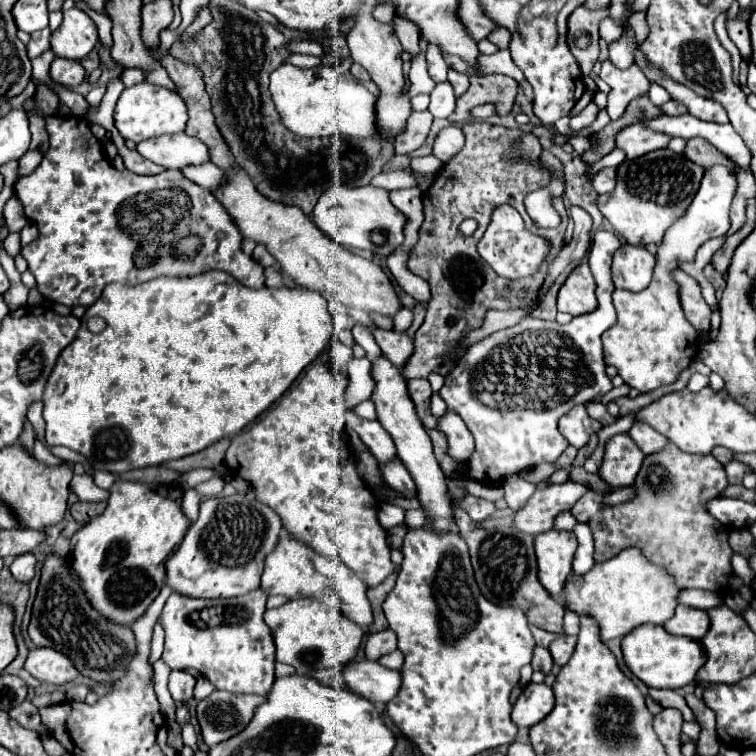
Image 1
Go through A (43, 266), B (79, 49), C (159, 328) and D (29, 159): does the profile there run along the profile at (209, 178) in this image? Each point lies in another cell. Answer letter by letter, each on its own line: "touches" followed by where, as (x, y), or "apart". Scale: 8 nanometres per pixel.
A: touches (195, 182)
B: apart
C: apart
D: apart

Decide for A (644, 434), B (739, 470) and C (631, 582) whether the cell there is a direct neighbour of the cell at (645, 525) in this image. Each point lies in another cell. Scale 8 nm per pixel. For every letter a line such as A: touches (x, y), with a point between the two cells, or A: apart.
A: touches (658, 450)
B: touches (727, 475)
C: touches (646, 560)

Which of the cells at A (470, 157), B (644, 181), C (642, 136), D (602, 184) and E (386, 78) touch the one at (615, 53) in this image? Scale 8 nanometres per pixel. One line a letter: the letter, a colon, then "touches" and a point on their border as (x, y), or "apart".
A: apart
B: apart
C: apart
D: apart
E: apart

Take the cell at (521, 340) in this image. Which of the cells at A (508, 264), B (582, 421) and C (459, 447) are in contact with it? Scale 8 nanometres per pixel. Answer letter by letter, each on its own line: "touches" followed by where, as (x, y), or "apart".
A: apart
B: touches (562, 416)
C: touches (468, 430)

